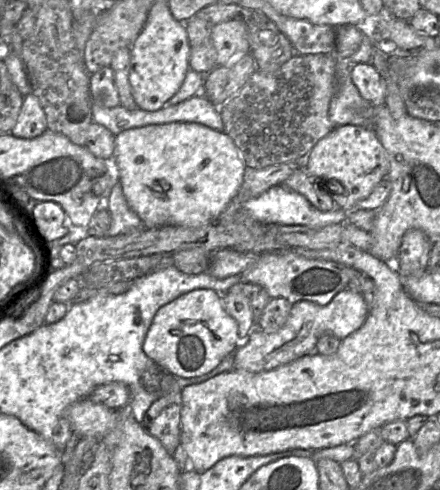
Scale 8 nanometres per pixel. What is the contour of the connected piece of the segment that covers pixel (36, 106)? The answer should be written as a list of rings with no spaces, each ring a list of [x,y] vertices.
[[[29,93],[23,98],[16,123],[10,134],[23,139],[33,139],[47,130],[45,113],[38,98]]]

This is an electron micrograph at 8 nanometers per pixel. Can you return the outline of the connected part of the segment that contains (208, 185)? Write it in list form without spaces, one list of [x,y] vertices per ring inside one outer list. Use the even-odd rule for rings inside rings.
[[[172,122],[160,125],[149,125],[121,132],[115,136],[113,158],[115,159],[118,167],[119,182],[122,186],[122,191],[127,204],[129,208],[138,215],[143,223],[143,226],[147,229],[166,226],[200,228],[215,223],[219,216],[225,211],[225,209],[238,194],[246,170],[246,165],[238,148],[226,133],[215,131],[198,123],[188,122]]]

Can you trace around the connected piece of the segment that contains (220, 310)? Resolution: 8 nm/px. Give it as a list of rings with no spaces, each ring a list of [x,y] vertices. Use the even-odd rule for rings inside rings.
[[[197,289],[162,306],[144,339],[144,353],[175,377],[194,378],[211,372],[240,345],[238,323],[224,309],[222,294],[211,289]]]

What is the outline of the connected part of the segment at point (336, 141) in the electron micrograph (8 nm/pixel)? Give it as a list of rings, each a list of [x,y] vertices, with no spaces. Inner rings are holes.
[[[350,124],[335,127],[312,148],[303,163],[307,173],[317,179],[319,185],[325,185],[320,180],[335,180],[333,190],[329,189],[332,198],[336,207],[348,213],[389,173],[386,151],[374,130]]]

